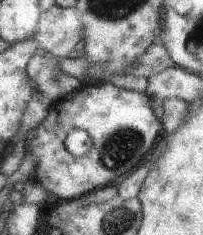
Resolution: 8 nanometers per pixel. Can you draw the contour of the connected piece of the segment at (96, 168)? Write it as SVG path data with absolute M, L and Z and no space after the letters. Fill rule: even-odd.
M110 81L97 84L84 84L71 97L57 100L50 106L46 116L34 127L34 134L27 142L25 152L34 156L36 165L32 180L36 181L46 192L58 197L60 202L78 199L90 191L106 185L118 184L132 169L144 162L161 135L161 122L154 117L150 107L151 98L144 93L116 87ZM76 127L87 132L92 145L81 156L74 156L64 147L64 138Z

